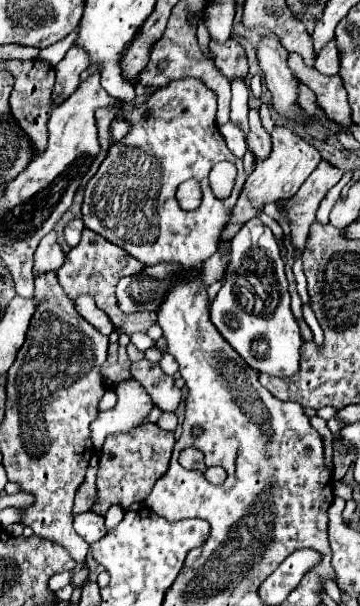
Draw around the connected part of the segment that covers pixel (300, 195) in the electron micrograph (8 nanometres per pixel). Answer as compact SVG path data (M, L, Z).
M321 162L317 170L303 182L297 194L285 202L283 210L291 226L291 246L295 250L305 248L309 226L315 222L315 212L319 208L319 202L323 200L327 190L341 180L341 176L343 170L327 162Z

